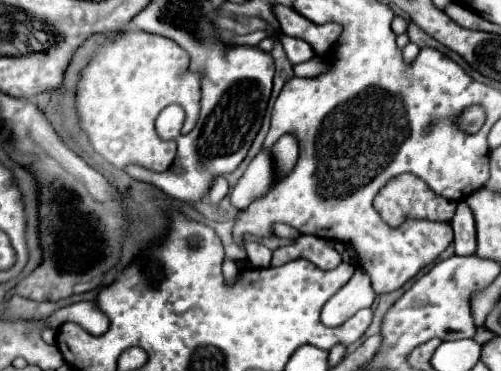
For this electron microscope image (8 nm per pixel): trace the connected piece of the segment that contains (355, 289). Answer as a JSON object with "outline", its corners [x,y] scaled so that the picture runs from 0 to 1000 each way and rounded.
{"outline":[[[713,722],[705,749],[645,825],[641,863],[649,879],[677,879],[713,836],[739,830],[749,801],[737,744],[725,722]]]}

